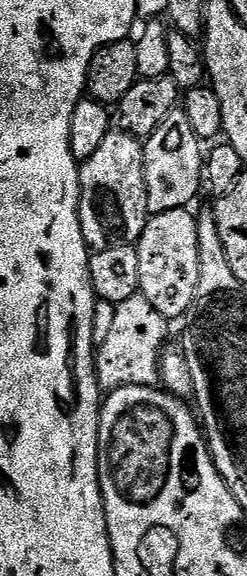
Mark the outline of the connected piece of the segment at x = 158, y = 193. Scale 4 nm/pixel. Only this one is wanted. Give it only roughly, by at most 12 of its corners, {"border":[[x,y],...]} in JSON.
{"border":[[169,115],[142,145],[153,214],[191,206],[202,142]]}

